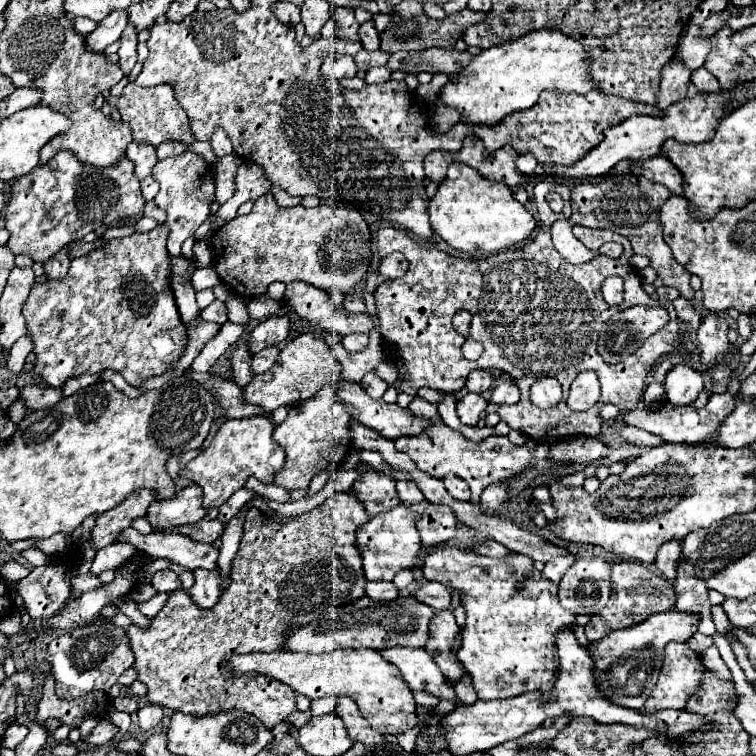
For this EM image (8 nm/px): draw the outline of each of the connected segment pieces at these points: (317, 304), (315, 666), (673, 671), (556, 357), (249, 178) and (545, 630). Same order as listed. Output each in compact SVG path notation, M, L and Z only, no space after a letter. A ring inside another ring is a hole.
M290 281L284 295L286 303L306 321L330 333L346 335L364 333L364 325L370 329L372 323L364 315L344 315L334 309L326 291L310 287L302 281Z
M280 649L272 653L234 655L230 663L234 671L240 673L254 671L254 673L274 677L310 699L328 697L328 695L352 697L360 707L360 713L382 735L386 733L398 735L418 725L414 693L410 691L410 687L406 687L406 681L398 673L398 667L394 667L394 663L386 661L374 649L336 649L332 653L322 653L322 655L294 653L294 651Z
M668 643L658 683L646 699L644 709L684 709L686 699L702 683L702 673L702 659L688 647L688 643Z
M542 225L538 235L532 241L526 241L526 245L500 251L486 259L456 259L434 247L428 249L414 243L402 229L382 227L378 231L378 251L402 251L410 261L404 277L384 281L374 295L382 339L398 349L406 363L406 377L400 383L400 389L412 397L420 387L452 393L464 387L468 371L500 369L512 377L522 397L516 404L499 405L498 417L508 423L510 429L536 441L554 441L576 435L596 437L604 423L600 417L602 407L590 407L580 413L572 411L566 401L562 401L562 409L542 411L534 407L528 399L528 391L540 377L556 377L562 385L562 399L566 399L574 377L580 371L592 369L600 377L600 403L614 403L622 411L638 407L652 365L656 365L664 353L672 353L678 343L680 325L676 311L672 302L667 302L664 308L670 320L664 329L654 333L638 353L632 353L626 361L618 365L606 363L596 351L598 323L606 323L610 315L632 305L652 305L652 299L644 293L638 273L628 265L634 251L626 237L608 229L590 229L584 225L572 225L572 231L588 249L598 249L606 241L618 241L622 243L624 253L620 259L596 255L588 263L572 265L556 253L550 239L550 225ZM610 275L624 279L624 301L620 305L608 305L602 297L602 283ZM460 309L466 309L472 315L468 337L484 345L482 357L474 363L462 357L460 349L466 337L452 325L452 317Z
M252 161L242 163L236 173L236 191L224 205L220 205L220 209L216 213L218 219L216 219L216 223L212 223L212 229L214 231L218 229L218 221L228 223L230 219L234 219L236 211L242 203L256 201L260 195L270 193L270 189L272 189L272 183L266 179L260 165L256 165Z
M436 547L426 551L422 559L424 577L430 581L440 581L448 589L458 589L464 609L466 625L462 629L462 647L456 657L470 673L478 699L490 701L494 697L516 697L522 693L538 691L550 695L558 675L558 653L554 645L554 633L560 627L572 627L574 613L566 611L558 603L558 587L550 583L540 571L532 567L532 559L524 555L512 555L506 559L492 559L476 555L472 551L460 551L450 547Z

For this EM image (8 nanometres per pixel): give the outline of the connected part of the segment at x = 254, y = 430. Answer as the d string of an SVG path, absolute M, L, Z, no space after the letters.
M254 415L246 419L228 419L220 425L208 449L194 457L182 471L180 477L192 479L204 491L204 507L220 507L244 481L254 475L264 483L272 483L274 473L284 465L284 449L272 439L274 423L268 415Z

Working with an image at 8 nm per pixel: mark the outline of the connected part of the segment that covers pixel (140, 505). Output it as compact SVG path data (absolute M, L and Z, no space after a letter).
M140 489L128 495L118 507L106 511L96 519L96 525L90 535L90 545L94 551L110 545L122 529L128 529L136 517L146 515L150 503L154 501L154 491Z

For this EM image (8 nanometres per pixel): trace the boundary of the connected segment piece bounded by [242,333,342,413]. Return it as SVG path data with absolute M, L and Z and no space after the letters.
M306 333L306 335L296 337L292 343L288 343L280 351L280 355L278 355L274 367L270 367L270 371L254 375L250 379L250 383L246 387L242 387L244 403L258 405L266 413L272 413L278 407L292 407L296 403L310 399L318 389L322 389L334 377L340 377L340 371L342 371L342 365L332 355L332 351L326 347L324 339L318 339L318 337L312 337L310 333Z

